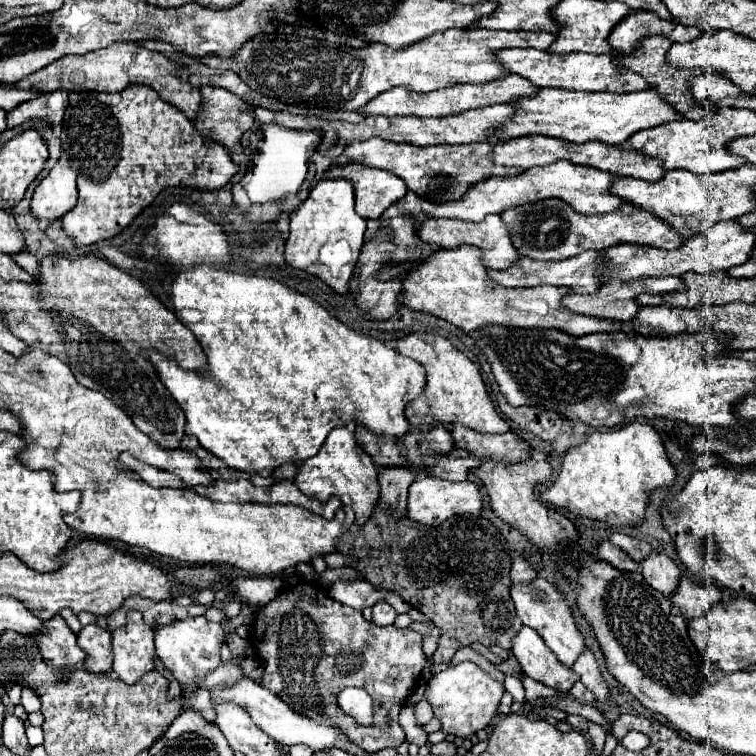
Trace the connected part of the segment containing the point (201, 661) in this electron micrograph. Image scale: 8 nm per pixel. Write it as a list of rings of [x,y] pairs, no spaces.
[[[205,617],[175,621],[165,629],[155,629],[155,649],[157,657],[161,657],[163,665],[173,673],[173,677],[181,684],[182,693],[186,697],[198,691],[197,681],[209,671],[215,669],[221,659],[221,645],[225,643],[225,631],[219,623],[211,623]]]

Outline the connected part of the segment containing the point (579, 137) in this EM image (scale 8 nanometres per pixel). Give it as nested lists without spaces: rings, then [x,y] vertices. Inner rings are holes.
[[[541,89],[537,97],[517,101],[521,113],[509,121],[509,133],[513,137],[525,135],[549,135],[573,143],[603,141],[609,145],[621,145],[631,135],[643,129],[651,129],[669,121],[685,119],[671,103],[667,103],[655,89],[617,95],[617,93],[587,93],[587,91],[565,91],[565,89]]]

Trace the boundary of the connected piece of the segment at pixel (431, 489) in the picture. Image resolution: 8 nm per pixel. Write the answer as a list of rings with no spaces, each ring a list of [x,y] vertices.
[[[419,477],[409,487],[409,501],[407,501],[407,517],[411,517],[417,523],[425,525],[441,525],[445,519],[453,515],[481,515],[483,499],[479,493],[477,483],[473,481],[445,481],[437,477]]]

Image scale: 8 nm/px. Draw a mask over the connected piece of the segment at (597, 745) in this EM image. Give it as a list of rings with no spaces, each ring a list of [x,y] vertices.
[[[589,721],[589,727],[587,727],[589,731],[589,737],[591,737],[591,743],[593,743],[593,749],[597,751],[597,753],[601,753],[603,751],[603,743],[605,743],[605,737],[607,737],[607,733],[605,733],[605,729],[601,727],[601,725],[597,725],[597,723],[593,723],[593,721]]]

